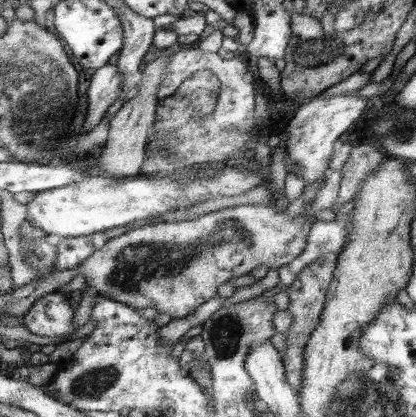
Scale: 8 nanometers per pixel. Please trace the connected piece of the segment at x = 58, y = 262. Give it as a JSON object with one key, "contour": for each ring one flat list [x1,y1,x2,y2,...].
{"contour":[[94,233,81,237,62,237,57,244,54,268,70,270,83,263,95,250,106,244,106,233]]}

